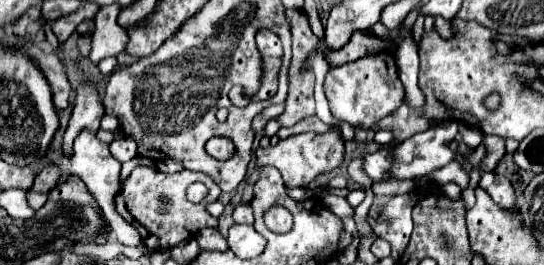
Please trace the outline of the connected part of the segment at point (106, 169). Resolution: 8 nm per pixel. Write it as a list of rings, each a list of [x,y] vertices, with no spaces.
[[[83,130],[83,132],[75,138],[69,168],[61,172],[57,184],[63,184],[69,176],[79,176],[79,178],[87,184],[89,192],[97,198],[97,202],[99,202],[99,206],[101,206],[101,212],[105,214],[105,218],[107,218],[107,222],[109,222],[109,226],[111,226],[111,230],[113,230],[113,236],[115,236],[119,242],[127,244],[127,246],[139,246],[139,244],[141,244],[141,236],[139,236],[137,228],[131,226],[131,224],[127,224],[127,222],[117,214],[117,210],[115,210],[115,194],[117,194],[117,190],[119,190],[119,172],[121,172],[121,162],[111,156],[109,144],[97,140],[97,134],[95,134],[95,132]]]

